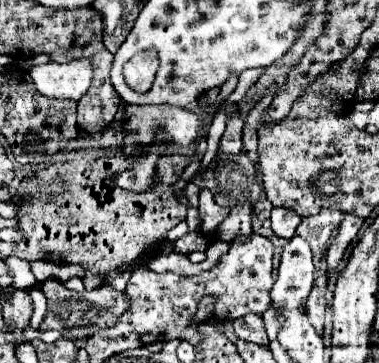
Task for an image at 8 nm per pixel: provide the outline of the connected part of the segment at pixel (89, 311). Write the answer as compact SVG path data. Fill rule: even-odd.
M48 278L46 282L42 282L42 292L48 300L48 312L38 328L38 332L48 332L48 330L68 330L68 328L74 328L74 326L96 326L96 328L106 328L106 326L114 326L118 316L126 310L128 306L128 298L124 292L116 292L108 286L100 286L100 288L94 288L94 292L88 292L84 290L82 294L80 292L74 292L74 290L68 290L60 280L56 278Z

